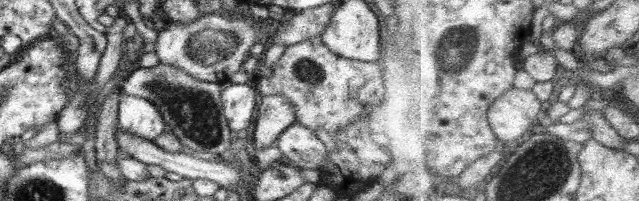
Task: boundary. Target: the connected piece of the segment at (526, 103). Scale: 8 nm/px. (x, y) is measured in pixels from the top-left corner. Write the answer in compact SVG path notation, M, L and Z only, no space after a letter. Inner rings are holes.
M513 87L490 110L490 121L503 146L531 131L536 122L544 120L543 101L532 89Z

